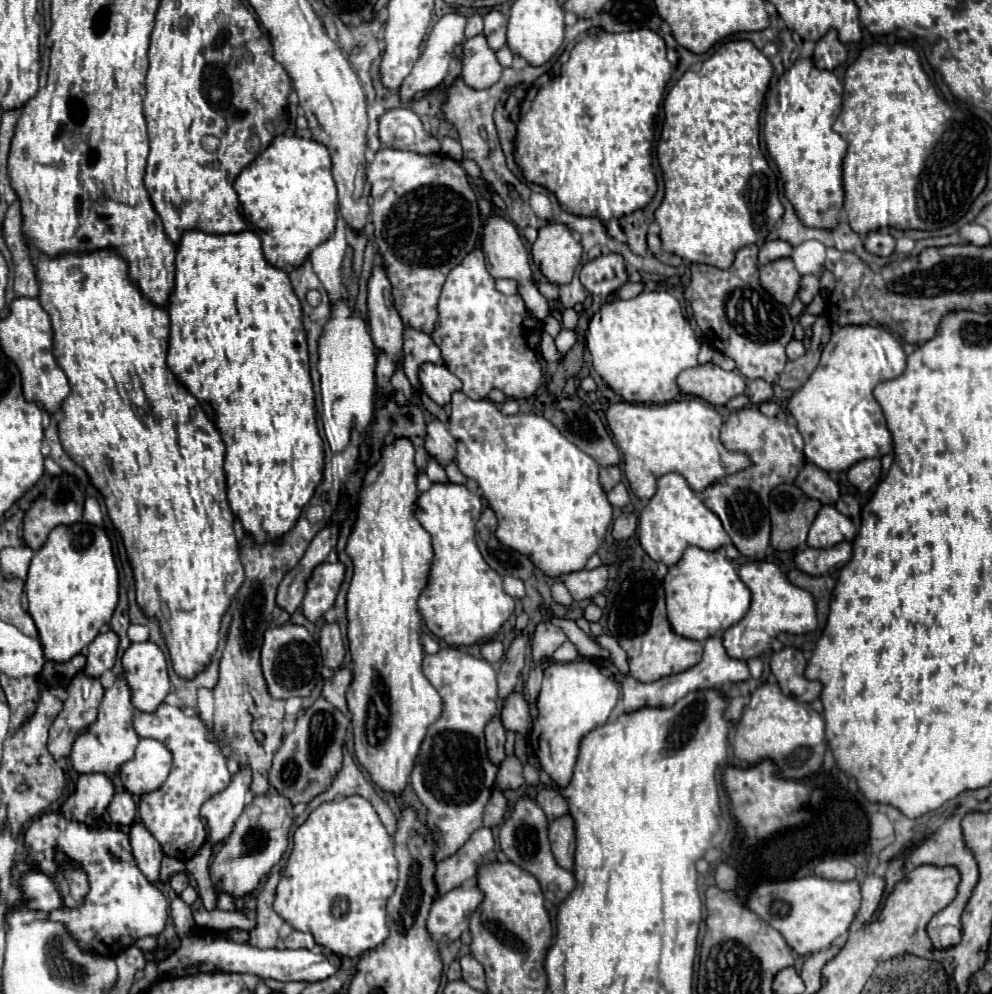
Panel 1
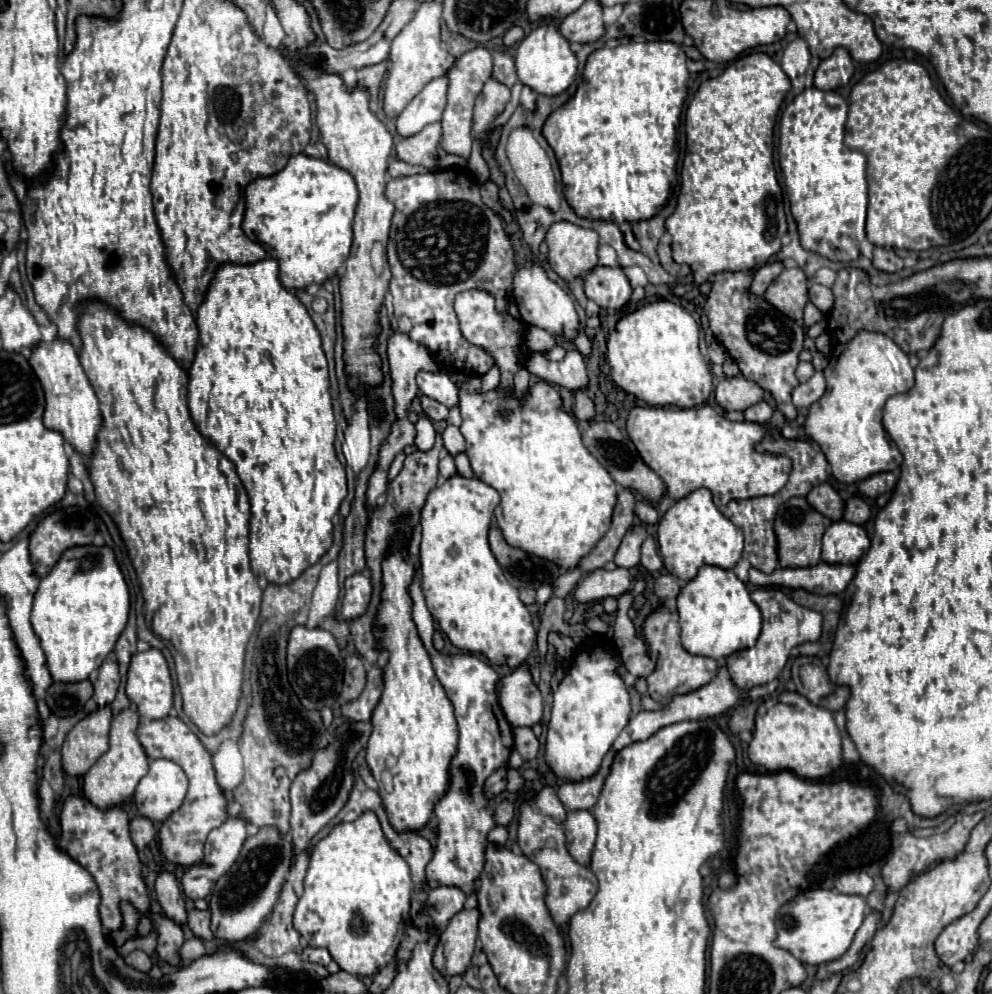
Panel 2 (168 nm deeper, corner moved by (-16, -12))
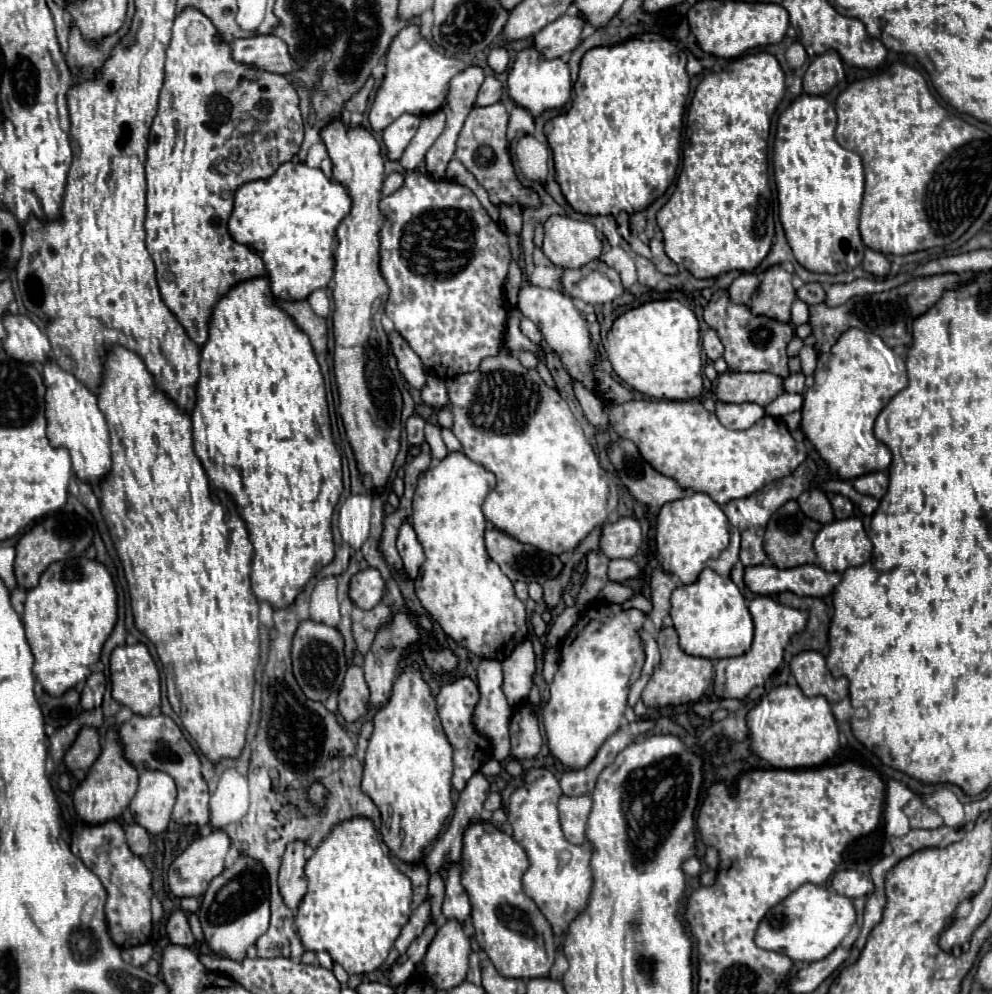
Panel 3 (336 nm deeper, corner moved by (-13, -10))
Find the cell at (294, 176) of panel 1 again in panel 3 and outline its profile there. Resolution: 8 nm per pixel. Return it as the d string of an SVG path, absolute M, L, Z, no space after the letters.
M285 162L267 180L253 180L237 188L229 234L237 242L253 246L263 258L275 298L303 300L313 290L327 288L333 278L335 232L349 210L351 196L343 184L327 178L321 168Z

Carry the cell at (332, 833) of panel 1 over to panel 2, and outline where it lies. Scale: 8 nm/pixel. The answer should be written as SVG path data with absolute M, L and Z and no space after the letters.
M368 810L354 822L342 822L334 826L330 834L314 846L304 878L304 892L294 910L294 928L302 934L308 946L328 948L328 952L344 972L354 976L374 976L396 956L404 924L410 920L410 898L410 868L404 858L390 848L376 814Z

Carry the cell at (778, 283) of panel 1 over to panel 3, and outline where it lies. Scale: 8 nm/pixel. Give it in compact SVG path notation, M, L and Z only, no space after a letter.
M771 266L763 274L759 290L751 298L751 310L755 314L777 318L779 322L789 322L791 304L797 298L791 280L793 280L793 274L789 274L781 266Z

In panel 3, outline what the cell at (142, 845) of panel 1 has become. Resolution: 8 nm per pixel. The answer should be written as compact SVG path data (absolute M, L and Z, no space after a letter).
M183 910L171 912L171 916L167 918L167 934L173 944L193 946L193 942L195 942L191 928L189 928L189 922L187 922L187 914Z

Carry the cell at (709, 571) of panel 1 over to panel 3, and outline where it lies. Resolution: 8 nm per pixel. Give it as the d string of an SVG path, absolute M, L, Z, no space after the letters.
M703 568L697 582L679 586L671 596L671 618L679 634L679 644L687 654L717 660L741 656L749 650L753 640L753 618L731 578L719 576L711 568Z

